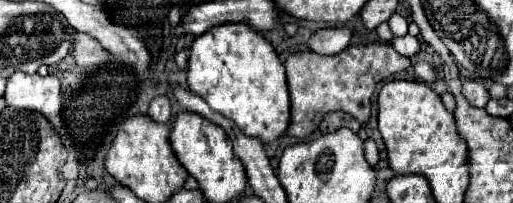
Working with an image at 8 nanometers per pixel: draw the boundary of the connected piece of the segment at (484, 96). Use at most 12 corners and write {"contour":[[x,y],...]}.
{"contour":[[464,81],[464,97],[474,107],[484,107],[490,99],[480,81]]}

